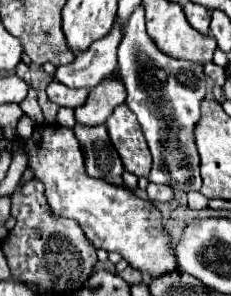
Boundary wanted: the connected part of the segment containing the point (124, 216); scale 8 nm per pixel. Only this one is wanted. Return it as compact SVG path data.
M42 124L36 126L32 138L22 144L32 152L32 160L28 164L34 168L34 176L44 182L46 200L56 216L76 220L82 226L86 238L96 248L118 252L132 268L146 272L152 278L178 270L174 248L170 246L170 236L168 232L164 234L160 210L150 200L142 200L122 186L102 182L100 178L90 178L84 170L80 144L70 128Z

